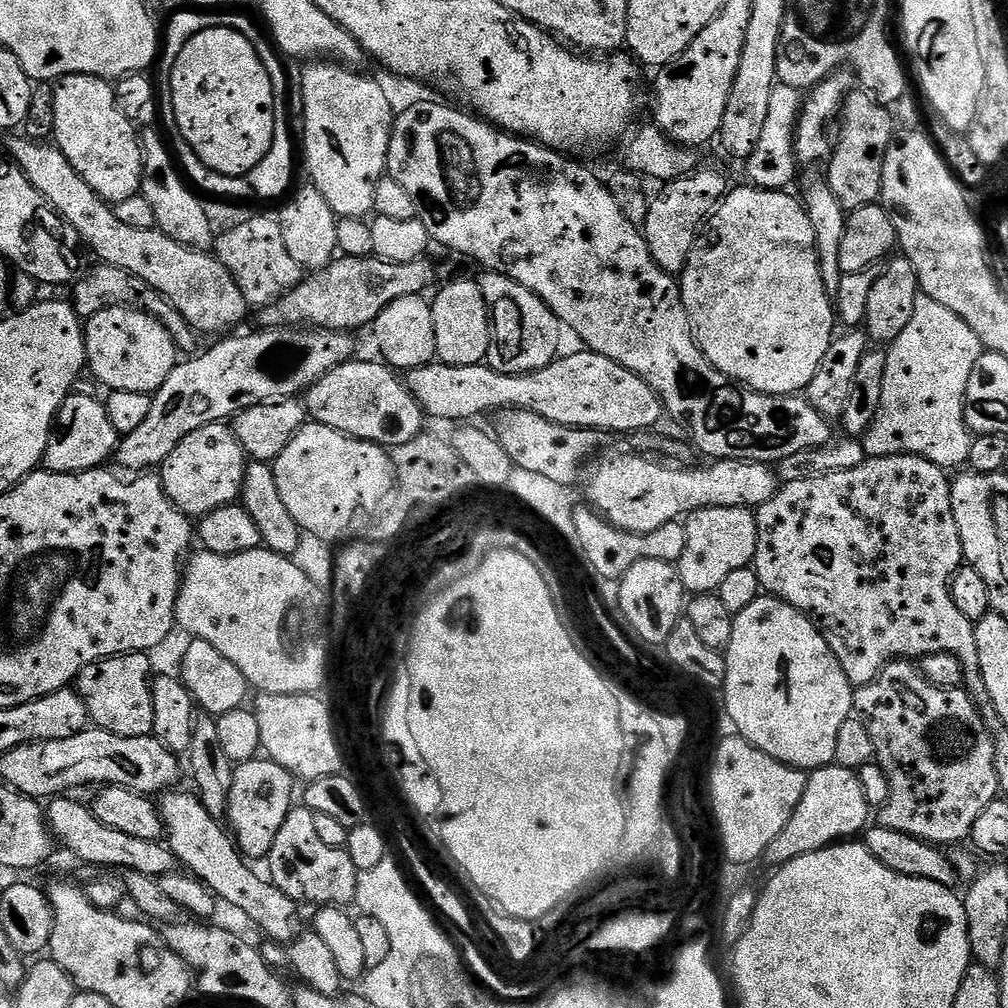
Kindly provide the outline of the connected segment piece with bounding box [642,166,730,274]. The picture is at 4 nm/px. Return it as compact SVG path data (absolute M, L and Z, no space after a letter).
M697 167L688 176L669 180L661 187L660 195L652 200L642 225L654 262L663 272L679 274L688 265L688 255L697 247L696 235L701 235L706 221L716 211L717 204L728 195L730 183L716 168Z

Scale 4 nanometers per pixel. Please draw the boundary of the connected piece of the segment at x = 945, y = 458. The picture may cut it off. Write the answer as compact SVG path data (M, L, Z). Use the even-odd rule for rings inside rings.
M921 294L916 298L914 314L910 314L906 330L887 345L886 351L882 402L872 428L862 437L865 453L868 456L921 456L945 470L967 465L974 436L964 420L964 399L974 362L978 362L982 351L978 334L974 334L954 310L946 310L942 302L934 302L934 298Z

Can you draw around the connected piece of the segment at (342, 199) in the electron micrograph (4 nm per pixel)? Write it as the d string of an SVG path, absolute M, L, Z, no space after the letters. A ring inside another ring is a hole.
M320 62L324 64L312 64L300 76L300 92L298 88L298 100L304 103L304 152L302 148L302 164L308 167L307 179L330 202L332 209L336 211L340 218L364 218L367 212L374 209L374 190L378 190L378 182L385 179L388 166L388 147L392 137L392 125L394 123L394 111L392 104L388 101L388 96L384 93L384 88L376 80L371 80L368 76L363 76L360 72L351 72L348 68L343 68L340 64L328 64L332 62Z

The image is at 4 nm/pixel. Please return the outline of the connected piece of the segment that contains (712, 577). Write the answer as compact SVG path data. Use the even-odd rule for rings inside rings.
M699 508L688 513L683 521L686 530L686 550L674 567L688 594L719 593L722 581L734 570L749 567L755 561L758 546L756 514L751 508Z

